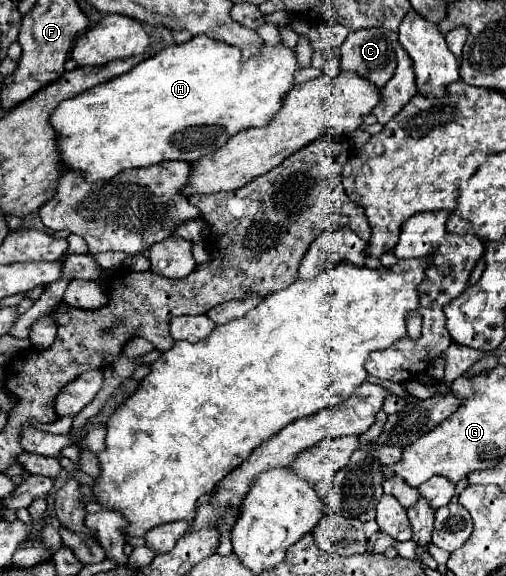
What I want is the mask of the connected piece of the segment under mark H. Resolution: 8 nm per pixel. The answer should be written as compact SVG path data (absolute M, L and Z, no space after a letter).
M193 37L191 41L187 43L181 43L181 45L171 45L171 47L163 47L159 49L155 55L151 55L149 59L137 63L131 71L119 75L119 77L113 77L105 83L99 83L95 85L93 89L87 89L83 93L79 93L77 97L73 99L67 99L63 103L59 103L59 107L51 113L49 117L49 123L51 127L55 129L57 133L57 147L59 147L59 157L63 159L63 167L65 171L79 171L83 173L85 181L93 183L93 181L99 181L99 179L111 179L115 177L117 173L125 171L125 169L135 169L135 167L149 167L149 165L157 165L161 161L169 161L169 159L179 159L179 161L187 161L187 163L193 163L197 161L199 157L203 155L209 155L213 151L217 151L219 147L223 147L227 143L227 139L243 129L249 129L249 127L265 127L269 123L269 119L279 111L281 107L281 101L283 97L291 91L293 87L293 73L295 69L299 69L297 65L297 59L295 59L295 53L283 45L277 45L277 47L271 47L271 45L263 45L261 47L261 55L257 55L255 59L243 59L241 57L241 51L237 47L231 47L227 43L219 43L219 41L213 41L209 37Z

